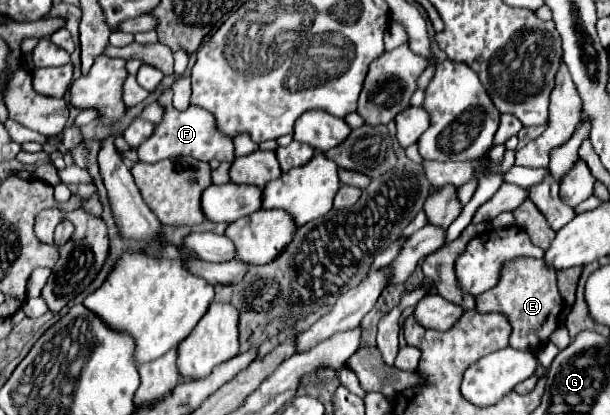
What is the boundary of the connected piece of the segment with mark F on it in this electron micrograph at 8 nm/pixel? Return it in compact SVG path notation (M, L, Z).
M170 88L158 96L158 104L164 108L162 122L156 124L152 136L136 148L138 158L142 162L154 164L154 162L160 162L166 158L176 158L176 156L192 156L192 158L198 158L204 162L210 162L210 160L232 162L236 158L232 140L228 140L226 136L222 136L216 130L216 122L214 122L214 116L210 112L206 112L202 108L188 108L184 112L176 110L172 106L172 90Z

